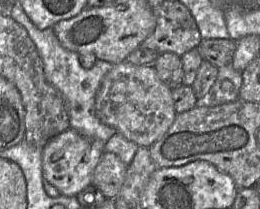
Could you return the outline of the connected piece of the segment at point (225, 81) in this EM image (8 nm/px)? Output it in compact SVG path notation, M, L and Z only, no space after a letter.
M230 64L218 68L218 76L209 92L196 101L197 107L216 106L236 101L242 86L242 72Z

